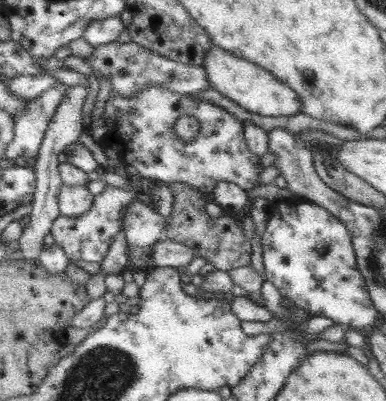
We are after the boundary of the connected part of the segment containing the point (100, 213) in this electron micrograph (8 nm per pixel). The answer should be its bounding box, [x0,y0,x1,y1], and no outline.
[52,182,139,261]

